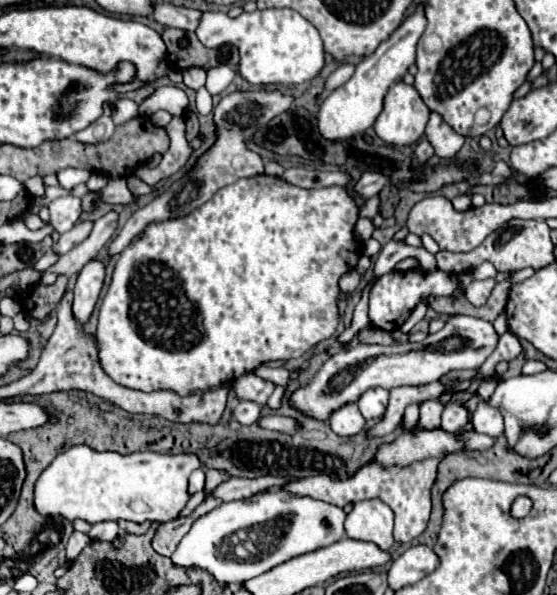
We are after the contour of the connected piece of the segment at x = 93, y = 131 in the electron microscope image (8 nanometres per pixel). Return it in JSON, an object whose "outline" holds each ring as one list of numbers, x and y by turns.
{"outline":[[107,104,103,106,103,116,99,116,99,120,95,120,95,124,89,124,85,130,77,132,77,140,85,142,85,144,97,144,97,142,105,142,111,138,115,130,115,124,111,120,111,112,107,110]]}

